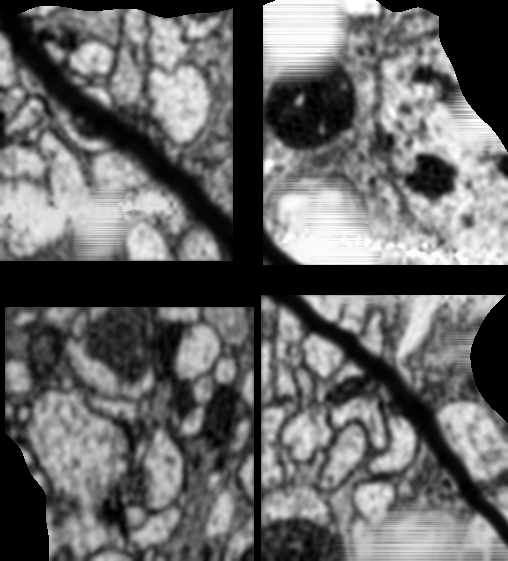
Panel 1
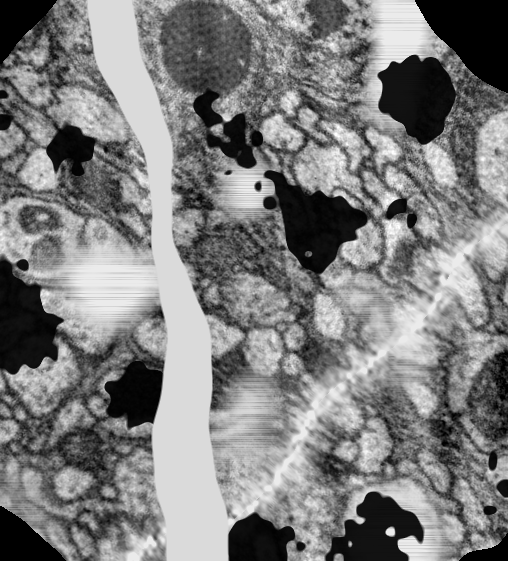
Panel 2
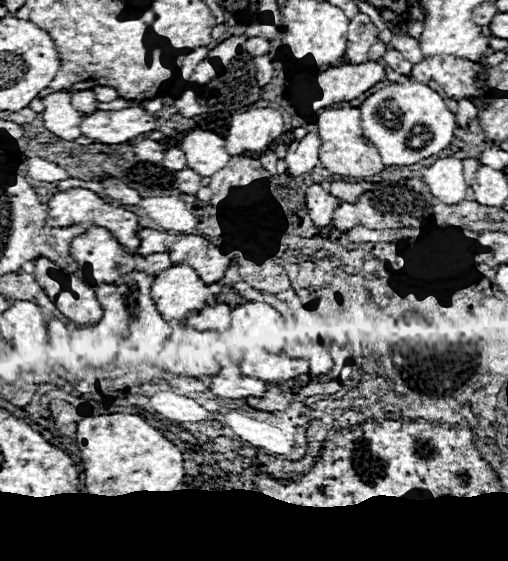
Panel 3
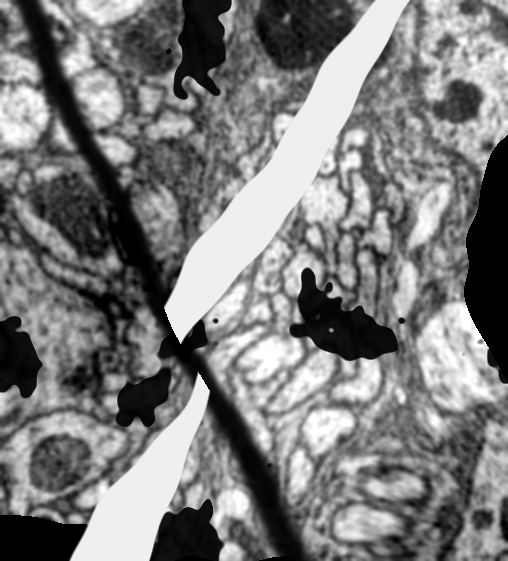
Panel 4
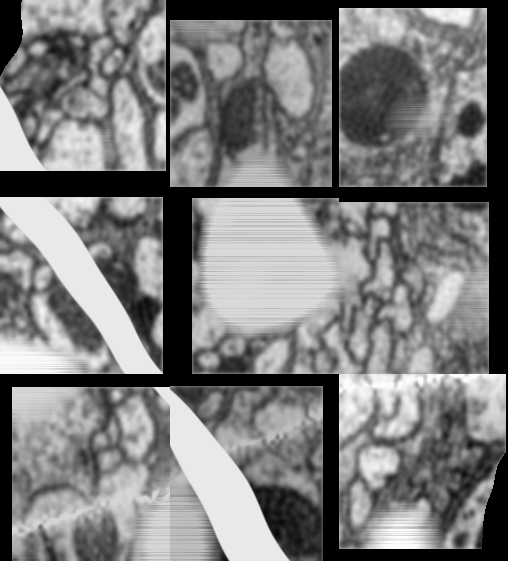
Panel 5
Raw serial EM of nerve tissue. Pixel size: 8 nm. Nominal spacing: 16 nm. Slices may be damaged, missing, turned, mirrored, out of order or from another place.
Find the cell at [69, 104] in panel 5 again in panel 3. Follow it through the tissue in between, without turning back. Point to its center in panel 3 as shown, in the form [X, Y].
[361, 32]

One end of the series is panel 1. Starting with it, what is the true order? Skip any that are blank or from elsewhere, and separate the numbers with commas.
1, 4, 2, 3, 5

